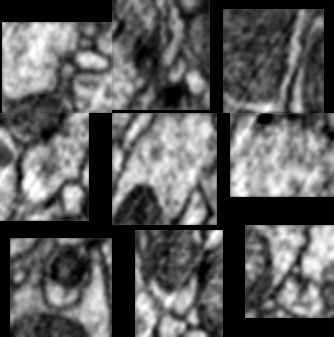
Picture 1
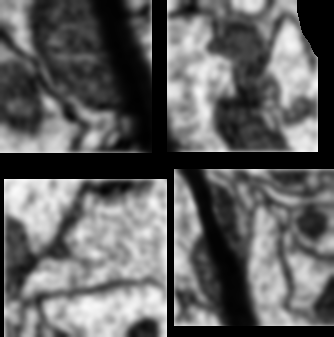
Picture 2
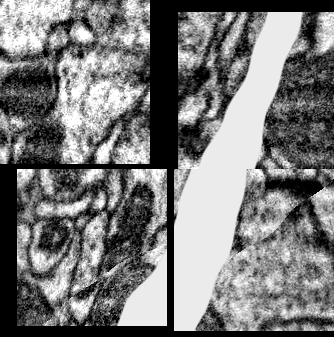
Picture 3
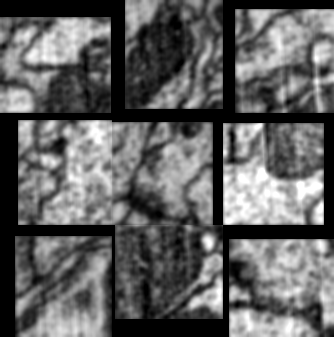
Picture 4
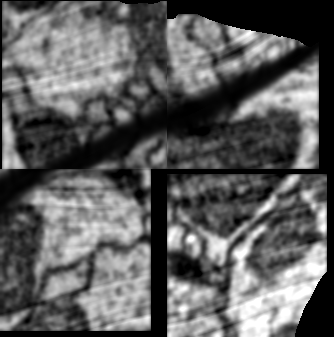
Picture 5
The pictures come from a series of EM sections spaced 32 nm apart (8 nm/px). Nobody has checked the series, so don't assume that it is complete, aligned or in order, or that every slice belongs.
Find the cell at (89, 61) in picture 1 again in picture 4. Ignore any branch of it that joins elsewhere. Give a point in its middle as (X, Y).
(53, 158)

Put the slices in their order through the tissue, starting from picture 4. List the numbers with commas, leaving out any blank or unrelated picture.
4, 2, 3, 5, 1

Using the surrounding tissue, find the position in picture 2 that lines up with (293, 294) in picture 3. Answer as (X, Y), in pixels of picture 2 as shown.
(121, 262)

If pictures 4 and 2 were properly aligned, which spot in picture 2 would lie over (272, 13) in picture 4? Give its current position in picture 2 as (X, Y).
(299, 277)

